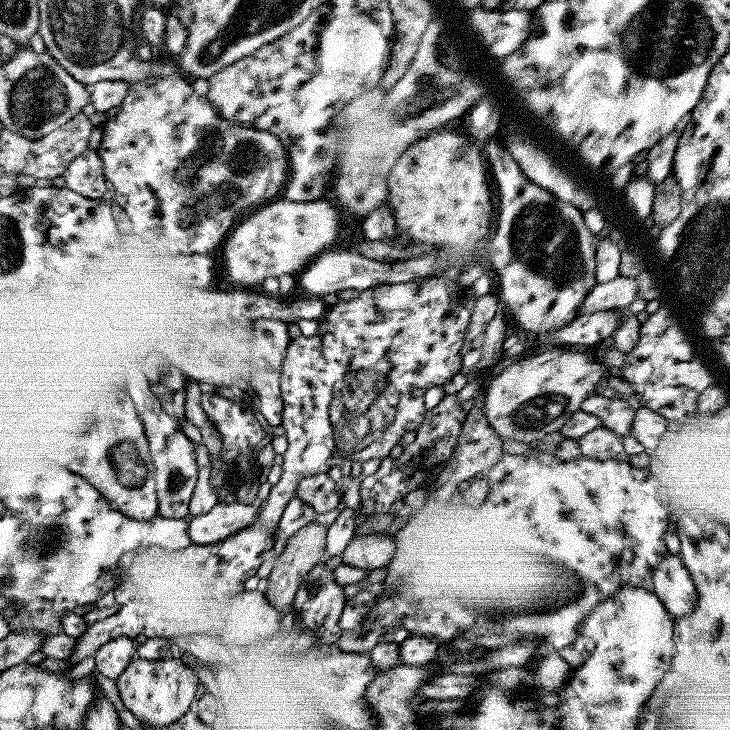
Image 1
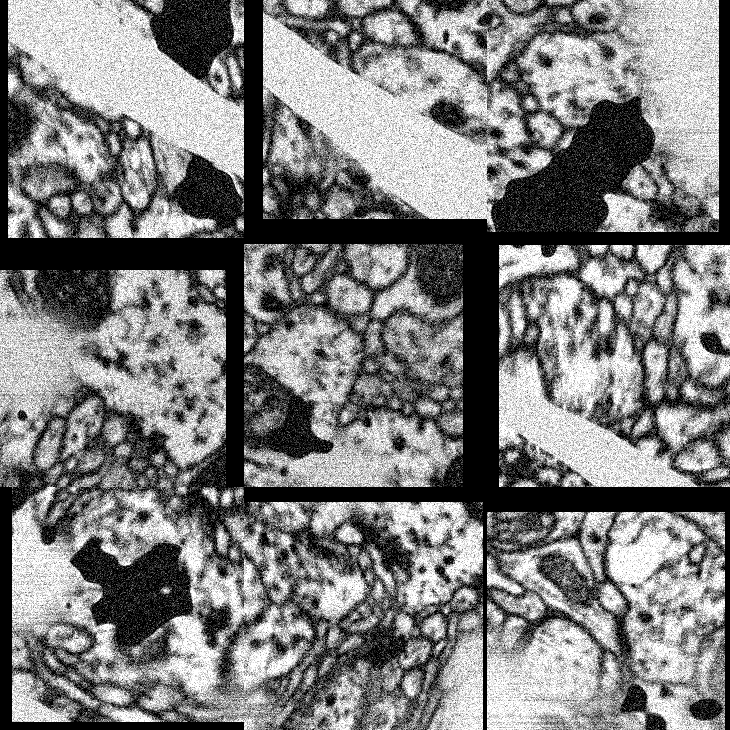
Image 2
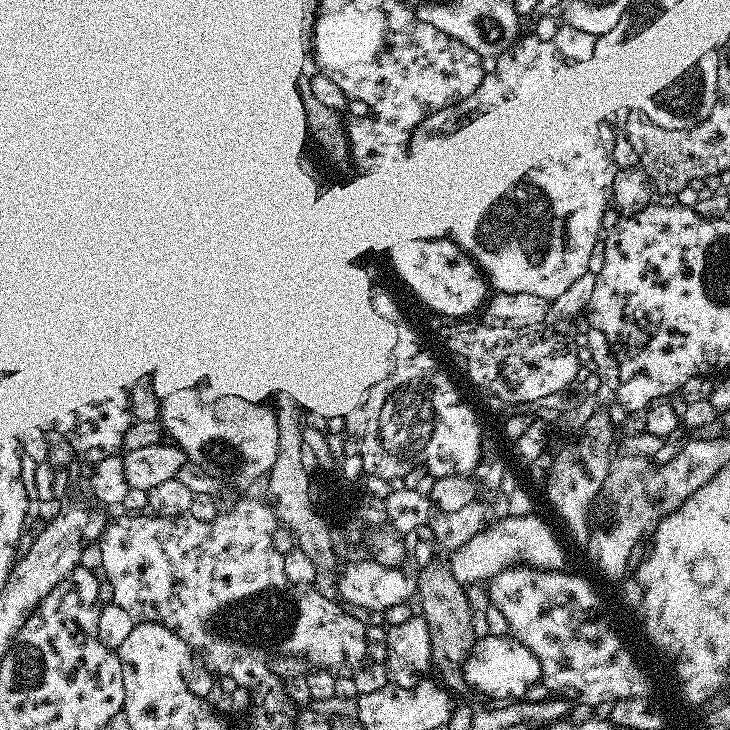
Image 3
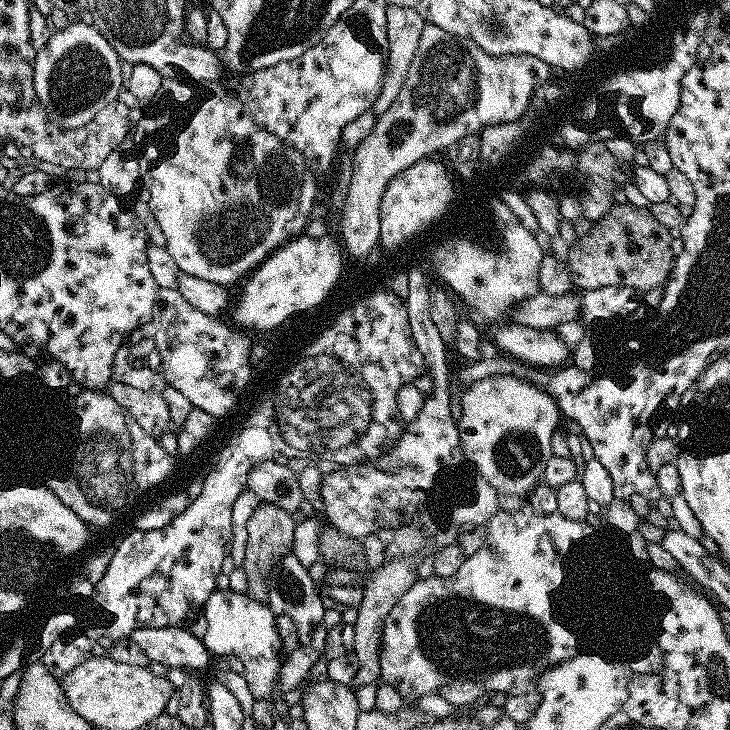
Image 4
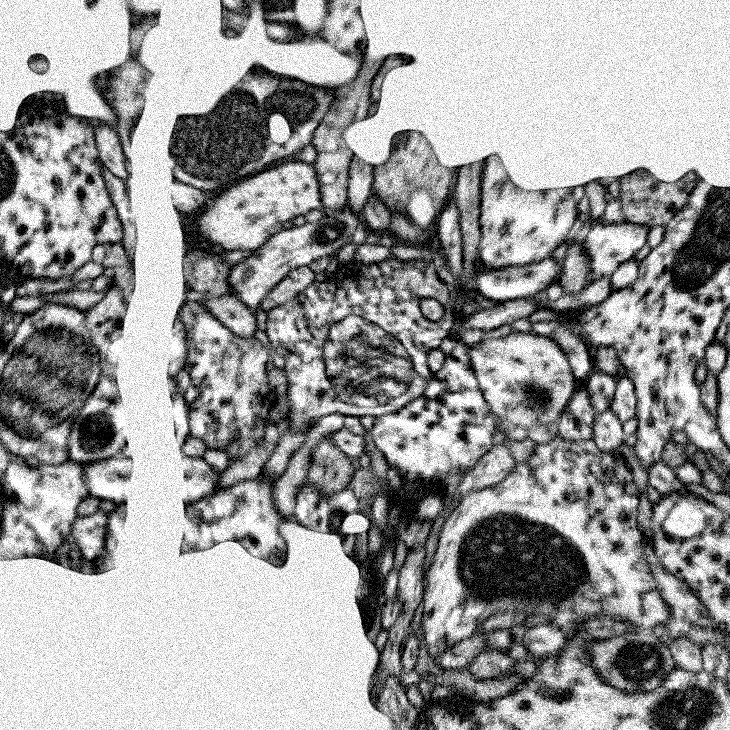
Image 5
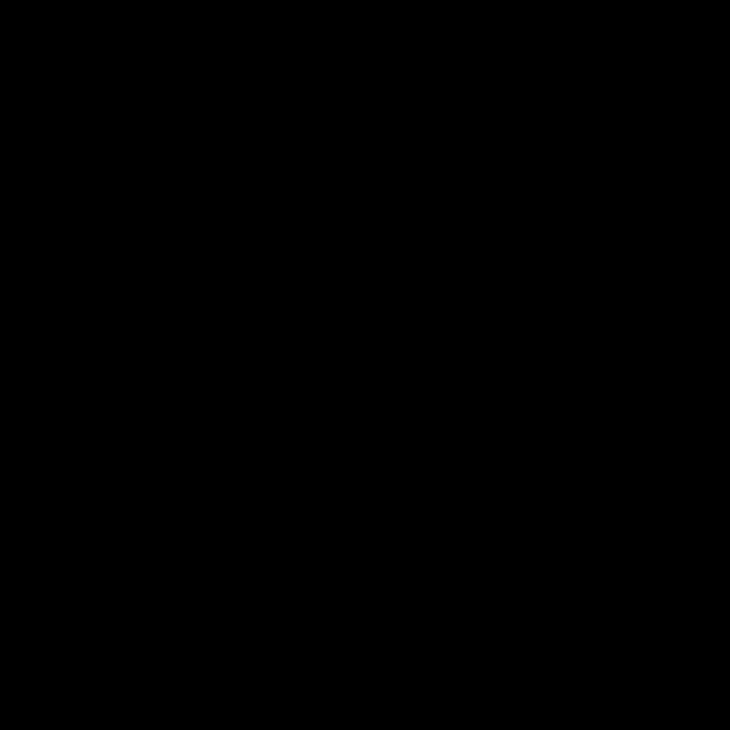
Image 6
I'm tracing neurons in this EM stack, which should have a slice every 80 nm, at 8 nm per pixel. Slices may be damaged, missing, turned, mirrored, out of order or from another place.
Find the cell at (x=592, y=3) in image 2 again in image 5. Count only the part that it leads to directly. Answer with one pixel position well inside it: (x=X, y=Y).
(x=607, y=434)

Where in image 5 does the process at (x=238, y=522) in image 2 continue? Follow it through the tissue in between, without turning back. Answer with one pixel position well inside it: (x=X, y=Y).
(x=300, y=279)

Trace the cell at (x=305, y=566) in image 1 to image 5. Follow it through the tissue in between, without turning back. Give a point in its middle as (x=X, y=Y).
(x=331, y=470)

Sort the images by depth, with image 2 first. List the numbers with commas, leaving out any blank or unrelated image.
2, 3, 1, 4, 5

